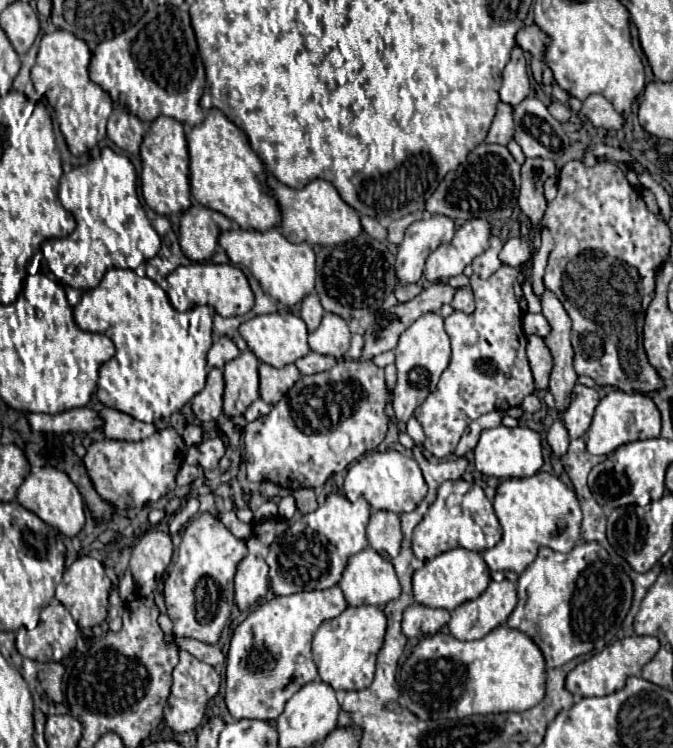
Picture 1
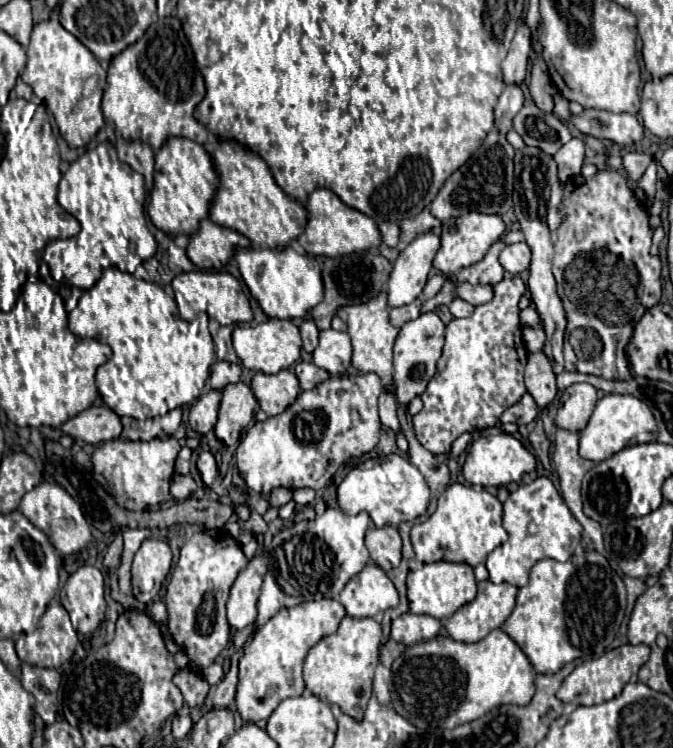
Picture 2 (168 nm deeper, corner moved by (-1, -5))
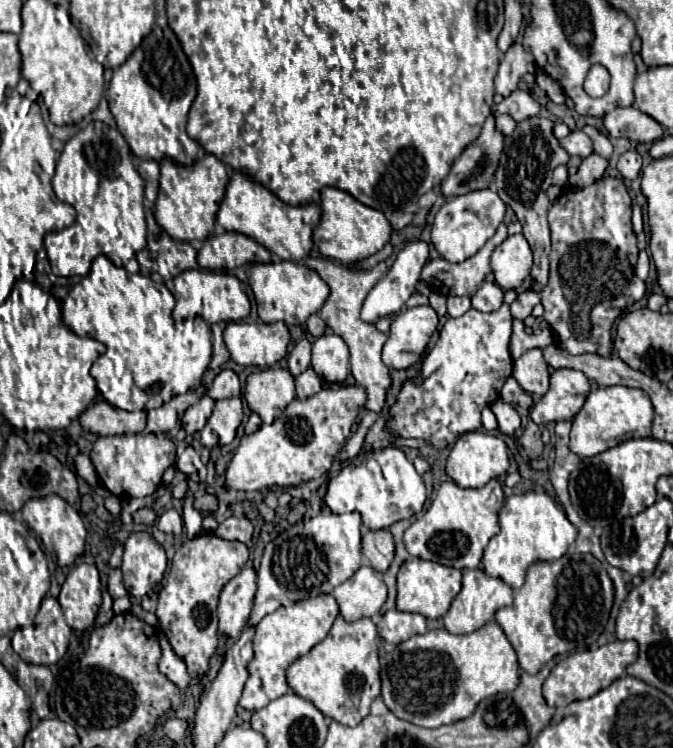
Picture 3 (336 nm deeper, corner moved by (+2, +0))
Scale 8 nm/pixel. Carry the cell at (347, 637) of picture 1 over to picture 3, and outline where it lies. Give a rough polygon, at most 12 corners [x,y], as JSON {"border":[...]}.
{"border":[[339,616],[289,666],[295,694],[357,726],[381,694],[371,618]]}

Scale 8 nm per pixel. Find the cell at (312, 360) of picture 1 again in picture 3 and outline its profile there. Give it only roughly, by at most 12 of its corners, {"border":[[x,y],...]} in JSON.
{"border":[[313,368],[295,376],[297,398],[307,398],[323,388]]}

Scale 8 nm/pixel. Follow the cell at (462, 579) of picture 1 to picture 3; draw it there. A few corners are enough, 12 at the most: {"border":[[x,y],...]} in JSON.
{"border":[[403,562],[397,608],[441,618],[461,592],[461,570]]}

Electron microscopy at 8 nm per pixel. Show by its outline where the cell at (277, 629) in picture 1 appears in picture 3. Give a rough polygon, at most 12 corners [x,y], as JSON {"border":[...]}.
{"border":[[331,594],[299,600],[255,626],[239,706],[291,690],[287,668],[329,634]]}

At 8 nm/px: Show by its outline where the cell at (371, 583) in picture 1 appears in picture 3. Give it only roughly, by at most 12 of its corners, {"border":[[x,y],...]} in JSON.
{"border":[[361,566],[333,590],[341,616],[375,616],[387,600],[377,570]]}

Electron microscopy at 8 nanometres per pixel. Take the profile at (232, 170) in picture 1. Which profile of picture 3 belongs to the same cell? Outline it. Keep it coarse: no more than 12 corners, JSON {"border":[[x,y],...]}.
{"border":[[235,170],[217,224],[279,258],[313,248],[319,204],[291,206]]}

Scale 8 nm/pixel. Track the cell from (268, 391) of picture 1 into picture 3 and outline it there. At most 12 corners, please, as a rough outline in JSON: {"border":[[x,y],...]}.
{"border":[[289,370],[247,376],[245,400],[263,424],[295,398]]}

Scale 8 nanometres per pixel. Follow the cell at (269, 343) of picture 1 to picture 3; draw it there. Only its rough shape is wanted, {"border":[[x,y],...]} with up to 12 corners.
{"border":[[229,322],[237,364],[265,368],[287,356],[285,322]]}

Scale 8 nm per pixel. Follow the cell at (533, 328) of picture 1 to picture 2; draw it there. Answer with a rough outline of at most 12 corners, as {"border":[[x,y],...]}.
{"border":[[532,309],[520,311],[524,327],[538,327],[538,313]]}

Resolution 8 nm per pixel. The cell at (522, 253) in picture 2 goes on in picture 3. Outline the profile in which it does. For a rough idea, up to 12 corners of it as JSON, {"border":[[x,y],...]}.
{"border":[[523,234],[509,236],[491,256],[495,282],[519,288],[533,254]]}

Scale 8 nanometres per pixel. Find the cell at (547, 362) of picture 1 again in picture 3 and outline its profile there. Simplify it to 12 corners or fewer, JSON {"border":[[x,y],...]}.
{"border":[[541,350],[513,362],[513,378],[529,394],[549,390],[549,366]]}

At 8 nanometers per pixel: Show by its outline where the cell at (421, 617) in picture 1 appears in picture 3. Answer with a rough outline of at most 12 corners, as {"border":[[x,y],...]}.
{"border":[[389,610],[377,620],[379,636],[401,644],[427,632],[423,614]]}

